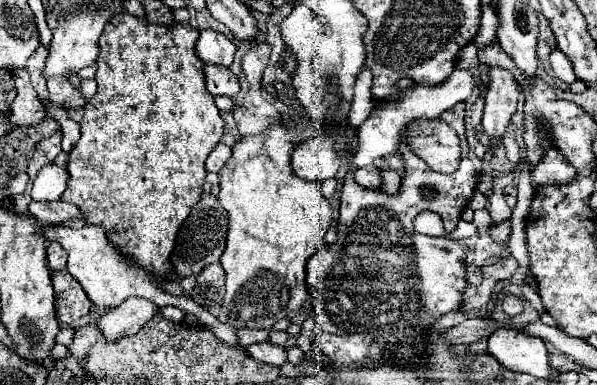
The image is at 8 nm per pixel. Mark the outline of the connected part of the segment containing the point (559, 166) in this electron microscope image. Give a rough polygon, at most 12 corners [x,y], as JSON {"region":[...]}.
{"region":[[546,120],[538,122],[544,156],[530,184],[572,184],[576,168],[554,148]]}

